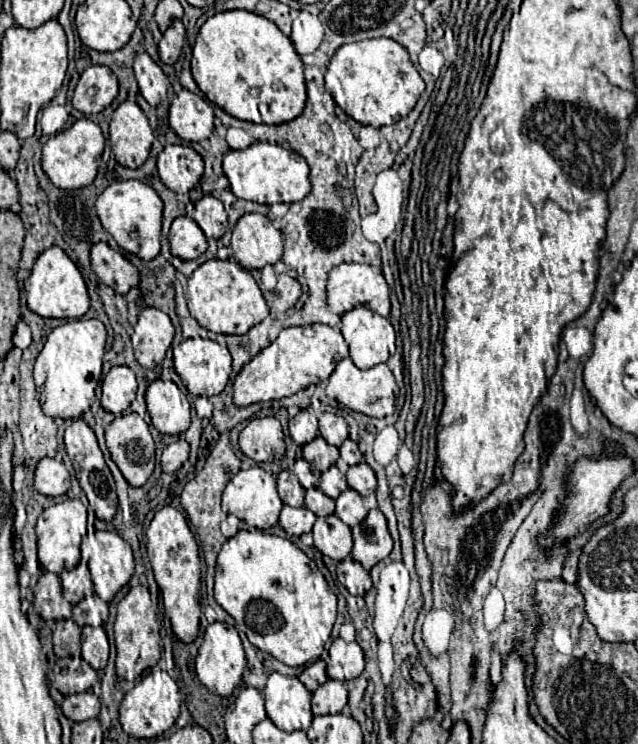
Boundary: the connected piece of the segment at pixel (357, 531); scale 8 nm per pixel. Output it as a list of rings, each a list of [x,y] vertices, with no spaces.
[[[372,509],[368,517],[352,529],[354,547],[350,557],[358,561],[366,571],[370,571],[378,561],[386,559],[392,551],[392,537],[386,527],[386,517]]]

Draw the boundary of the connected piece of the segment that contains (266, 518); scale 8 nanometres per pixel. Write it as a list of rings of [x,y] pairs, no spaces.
[[[250,467],[250,469],[242,469],[238,471],[226,485],[224,493],[222,493],[222,509],[226,513],[232,513],[236,515],[238,519],[246,521],[252,529],[260,529],[260,531],[266,531],[270,529],[276,521],[278,521],[278,515],[280,515],[280,509],[282,509],[282,499],[276,491],[276,481],[274,481],[274,475],[264,471],[262,467]]]

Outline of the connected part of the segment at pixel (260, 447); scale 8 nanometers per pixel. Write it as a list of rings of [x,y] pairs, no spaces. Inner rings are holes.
[[[276,417],[252,419],[240,431],[238,443],[242,453],[254,461],[276,461],[286,451],[282,425]]]

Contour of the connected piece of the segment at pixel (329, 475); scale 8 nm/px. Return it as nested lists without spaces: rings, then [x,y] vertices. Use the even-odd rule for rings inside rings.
[[[330,467],[328,471],[322,473],[322,481],[320,481],[320,491],[326,493],[328,497],[332,499],[338,499],[338,495],[342,491],[348,489],[348,483],[346,483],[346,475],[338,471],[338,467]]]

